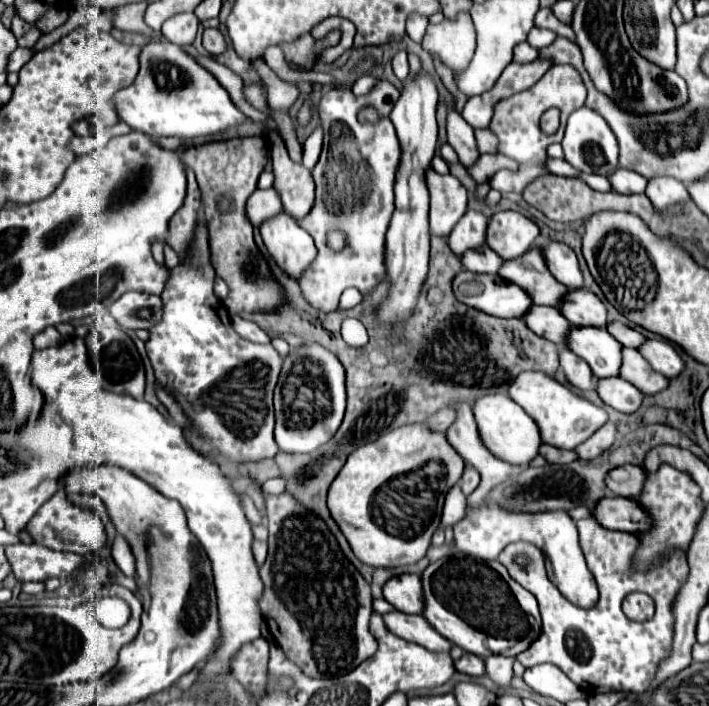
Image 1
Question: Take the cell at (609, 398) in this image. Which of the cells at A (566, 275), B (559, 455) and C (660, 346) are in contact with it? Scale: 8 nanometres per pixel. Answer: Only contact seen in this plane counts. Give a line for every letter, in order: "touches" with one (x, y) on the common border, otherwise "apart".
A: apart
B: apart
C: apart

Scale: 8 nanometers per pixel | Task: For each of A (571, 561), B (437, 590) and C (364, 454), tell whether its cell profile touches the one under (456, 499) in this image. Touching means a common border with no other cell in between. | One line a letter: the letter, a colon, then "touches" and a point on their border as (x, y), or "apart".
A: touches (461, 519)
B: apart
C: touches (444, 502)

